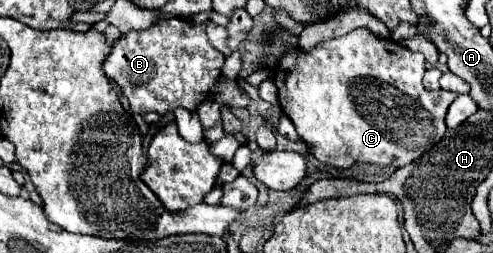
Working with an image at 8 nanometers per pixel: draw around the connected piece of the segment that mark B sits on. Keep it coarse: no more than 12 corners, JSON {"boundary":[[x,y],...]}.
{"boundary":[[206,24],[118,38],[104,72],[132,112],[196,110],[224,56]]}

